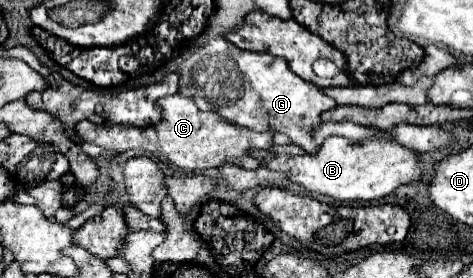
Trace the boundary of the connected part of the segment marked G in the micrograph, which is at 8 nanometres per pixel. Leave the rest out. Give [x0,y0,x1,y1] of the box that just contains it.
[180,40,338,152]

